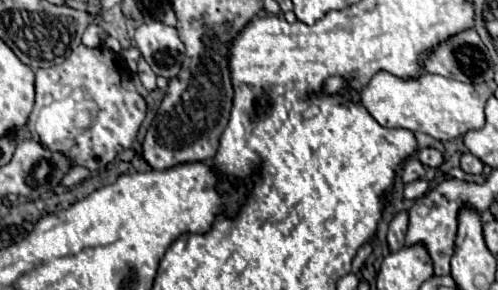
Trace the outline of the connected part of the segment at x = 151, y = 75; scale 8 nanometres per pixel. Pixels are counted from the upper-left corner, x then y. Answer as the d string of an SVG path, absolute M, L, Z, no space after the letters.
M145 58L139 60L139 78L141 78L141 84L143 84L149 92L151 92L151 90L157 90L157 84L155 84L157 76L155 76L155 72L149 68L149 64L145 62Z

